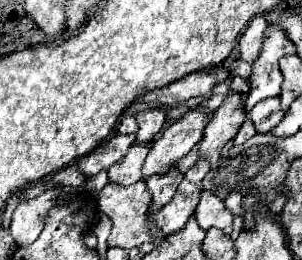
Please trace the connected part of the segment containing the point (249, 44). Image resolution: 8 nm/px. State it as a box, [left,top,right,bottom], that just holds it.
[240,17,268,63]

